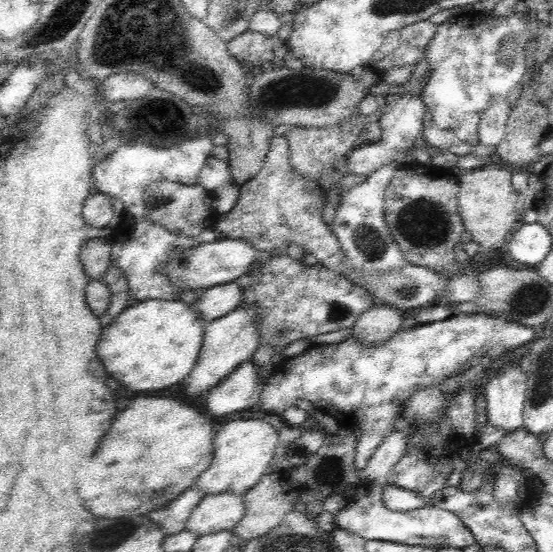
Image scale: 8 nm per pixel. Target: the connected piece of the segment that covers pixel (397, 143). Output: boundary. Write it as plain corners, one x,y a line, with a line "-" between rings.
401,94
397,101
383,106
384,112
379,121
382,130
382,139
379,143
360,143
358,147
351,152
341,162
341,167
347,174
364,175
366,178
377,172
380,168
387,166
395,160
395,157
402,151
412,151
415,141
422,136
424,131
424,122
427,107
419,95

